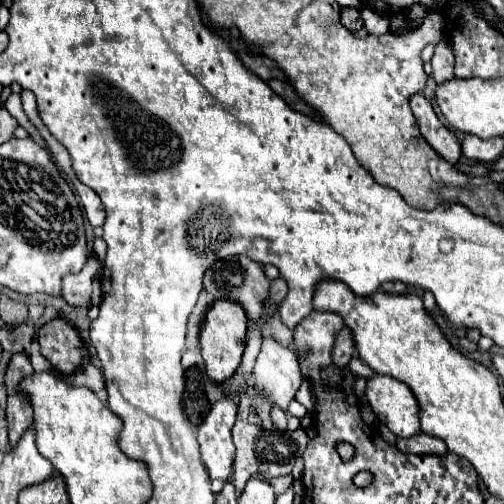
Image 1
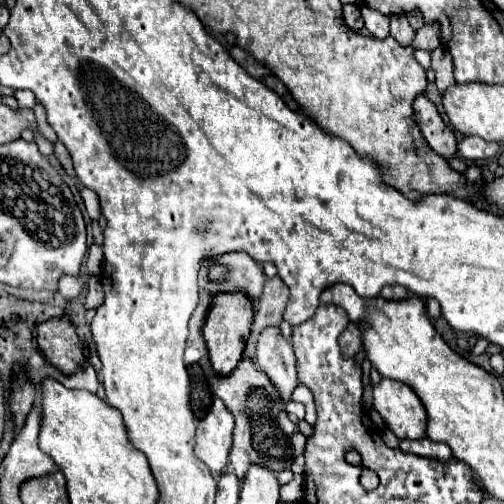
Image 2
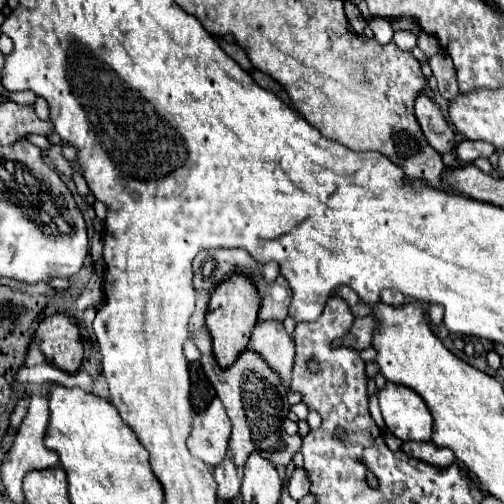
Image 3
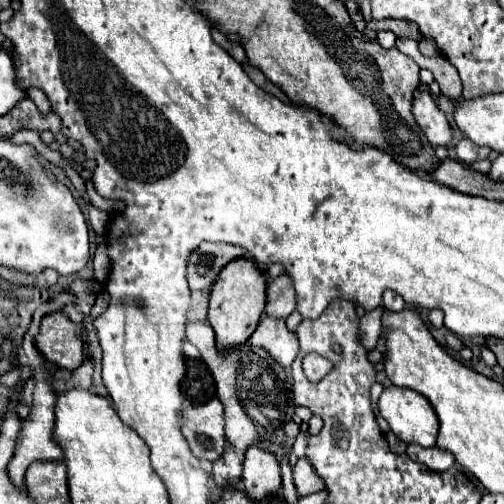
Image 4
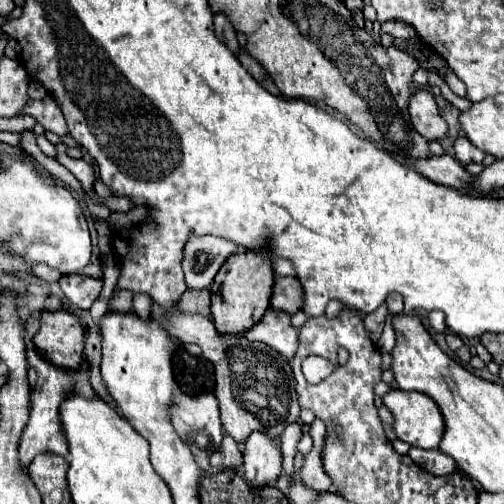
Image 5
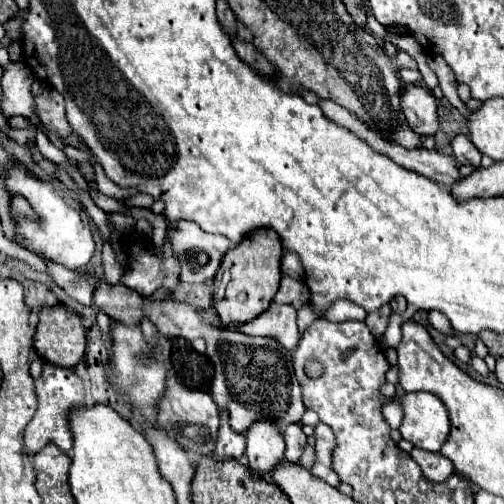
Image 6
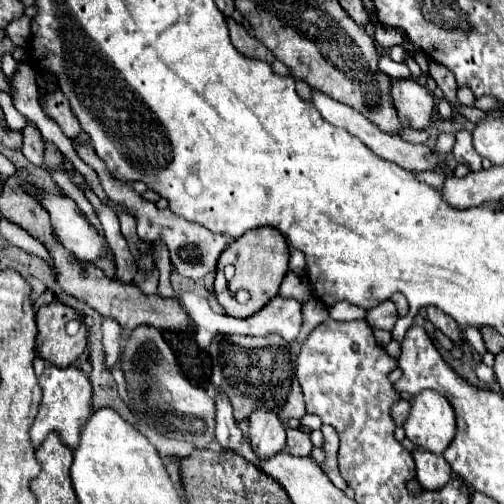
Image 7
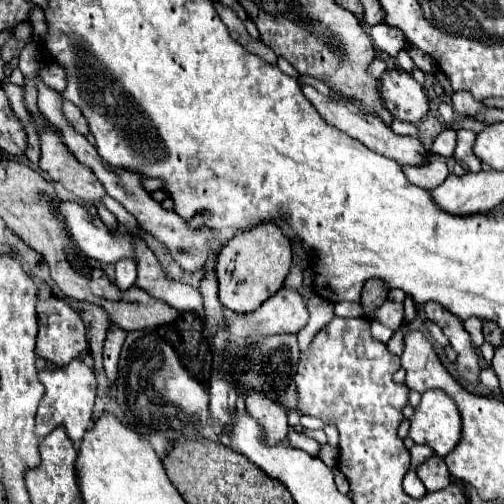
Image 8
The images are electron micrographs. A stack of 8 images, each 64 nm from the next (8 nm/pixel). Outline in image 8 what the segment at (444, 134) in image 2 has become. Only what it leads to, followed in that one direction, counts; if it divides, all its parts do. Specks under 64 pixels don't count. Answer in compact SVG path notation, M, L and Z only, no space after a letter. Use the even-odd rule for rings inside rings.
M388 70L382 80L382 100L384 106L402 122L416 124L428 110L430 100L422 86L404 70Z

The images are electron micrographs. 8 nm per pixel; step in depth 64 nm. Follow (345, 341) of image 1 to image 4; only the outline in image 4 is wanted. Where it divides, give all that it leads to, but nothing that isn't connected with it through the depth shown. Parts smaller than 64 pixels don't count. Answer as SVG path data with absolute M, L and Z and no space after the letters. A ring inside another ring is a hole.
M384 308L370 310L370 312L366 312L366 314L360 318L358 338L360 338L360 344L362 344L366 350L376 348L376 342L380 340L380 330L382 330L380 316L382 316L382 310L384 310Z

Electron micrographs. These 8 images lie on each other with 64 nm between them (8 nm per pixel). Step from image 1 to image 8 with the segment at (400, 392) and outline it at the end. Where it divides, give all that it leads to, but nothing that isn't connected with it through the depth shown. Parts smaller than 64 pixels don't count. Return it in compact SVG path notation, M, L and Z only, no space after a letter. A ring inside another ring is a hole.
M440 390L424 392L410 418L408 436L416 444L430 446L438 456L446 456L458 444L460 432L462 420L454 400Z

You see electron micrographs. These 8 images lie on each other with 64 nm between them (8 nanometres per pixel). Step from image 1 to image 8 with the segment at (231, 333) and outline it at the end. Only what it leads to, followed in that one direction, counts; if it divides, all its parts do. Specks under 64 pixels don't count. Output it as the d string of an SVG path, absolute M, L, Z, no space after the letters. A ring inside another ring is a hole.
M260 224L248 232L236 234L218 256L216 276L218 276L218 298L234 312L246 314L262 306L264 300L274 296L288 276L292 266L292 242L274 224Z

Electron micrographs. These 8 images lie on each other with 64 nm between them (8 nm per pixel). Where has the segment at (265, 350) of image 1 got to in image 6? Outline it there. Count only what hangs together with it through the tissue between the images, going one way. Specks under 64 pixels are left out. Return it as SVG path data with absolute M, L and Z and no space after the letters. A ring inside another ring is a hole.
M272 302L270 308L260 314L260 318L234 328L248 336L272 338L288 352L296 348L300 338L300 332L296 326L296 310L288 304L276 304L276 302Z

